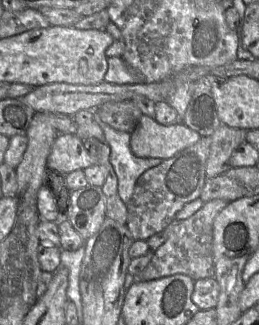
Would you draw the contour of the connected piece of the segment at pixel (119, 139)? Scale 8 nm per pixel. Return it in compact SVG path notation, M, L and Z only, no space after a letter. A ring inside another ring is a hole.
M95 110L93 120L100 126L110 146L109 161L117 176L117 189L121 200L127 204L138 177L146 170L159 165L164 159L139 158L130 149L128 132L118 131L104 123Z

